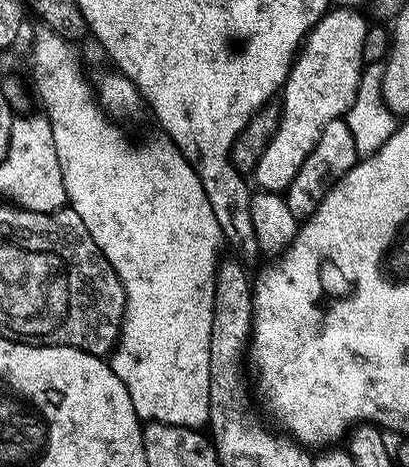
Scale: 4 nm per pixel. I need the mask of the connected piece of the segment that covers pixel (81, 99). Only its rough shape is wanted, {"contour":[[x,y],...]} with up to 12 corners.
{"contour":[[41,30],[68,207],[125,291],[115,374],[204,429],[219,222],[168,138],[128,144]]}

